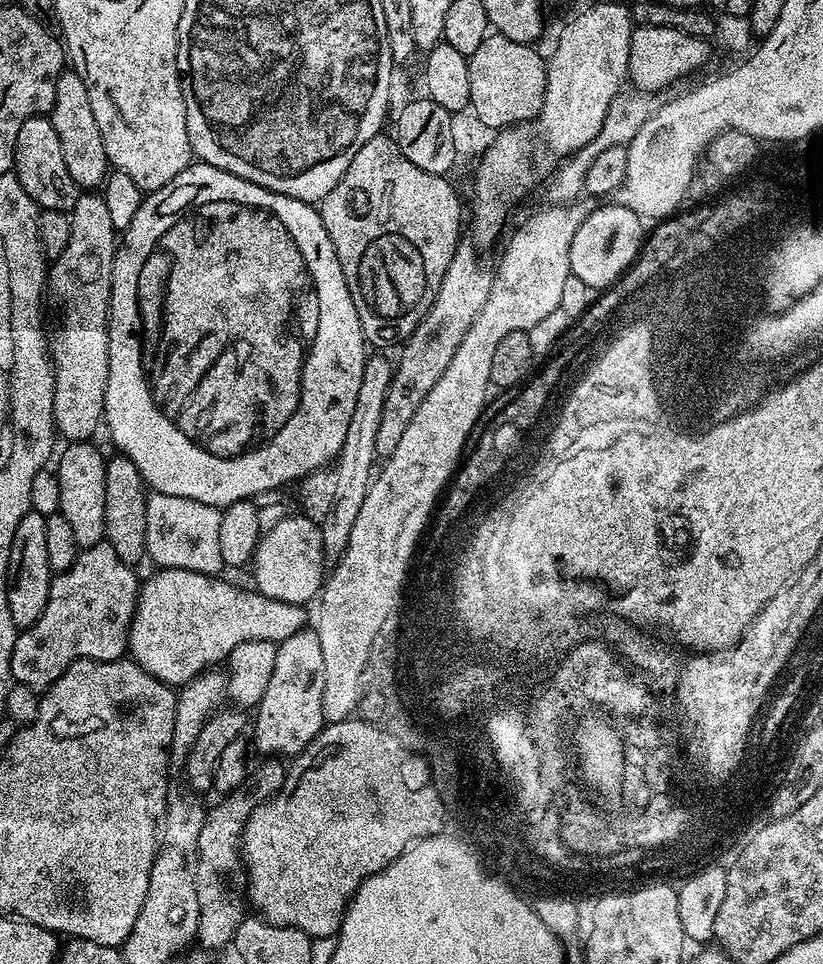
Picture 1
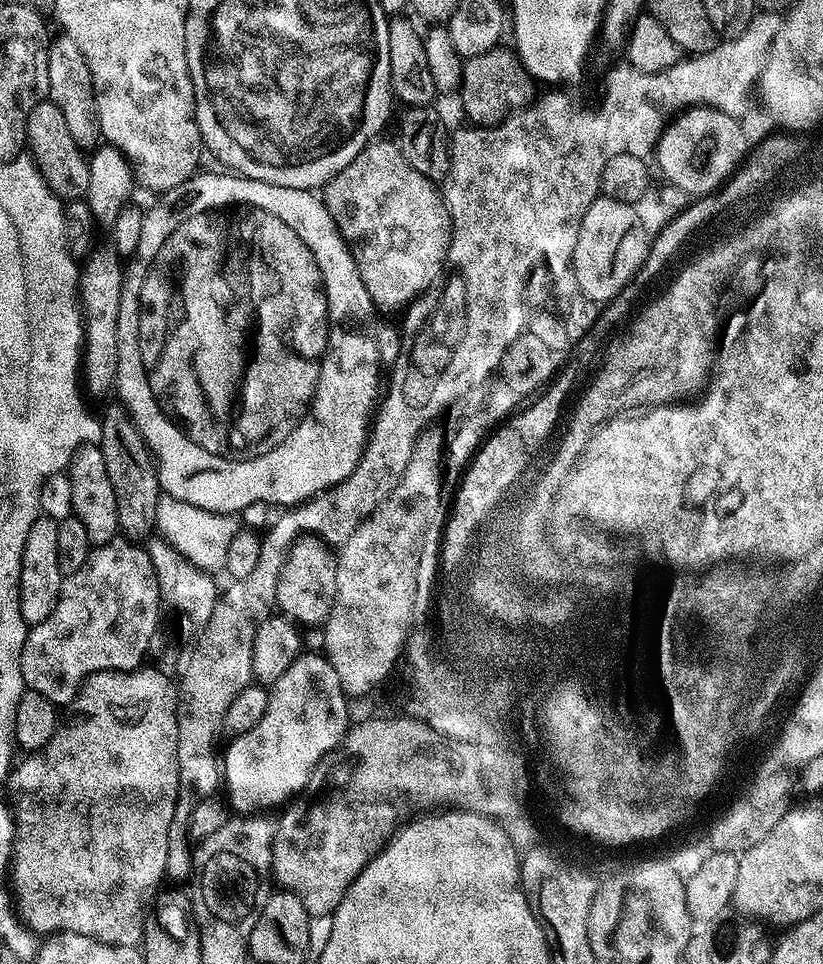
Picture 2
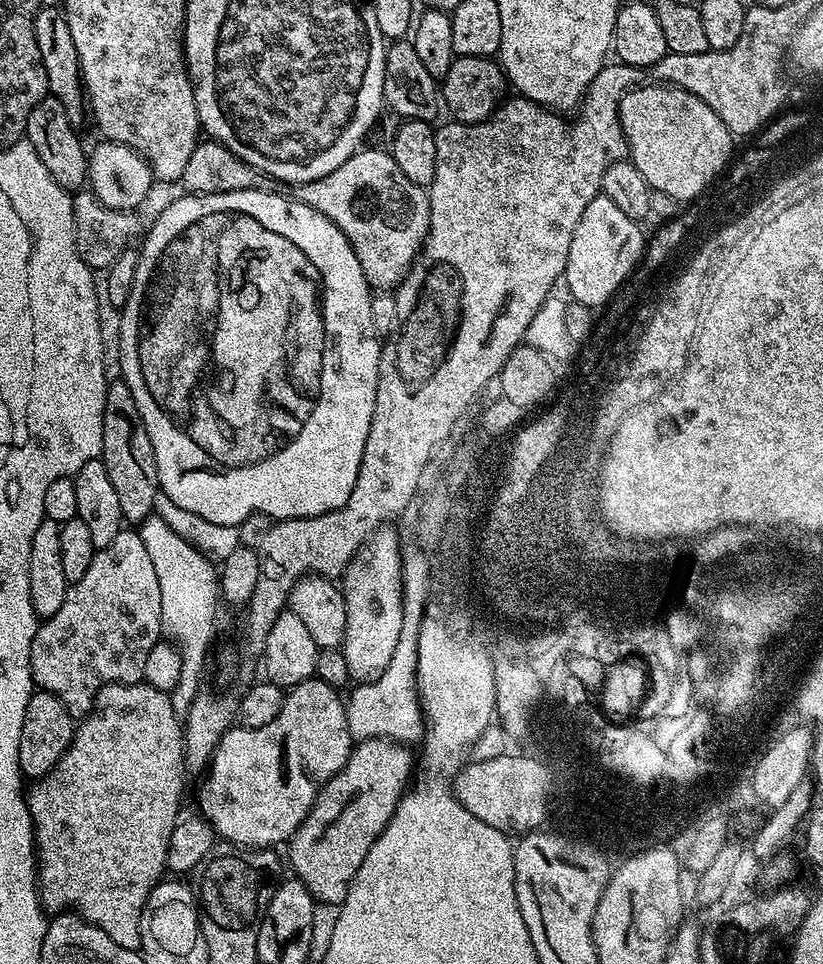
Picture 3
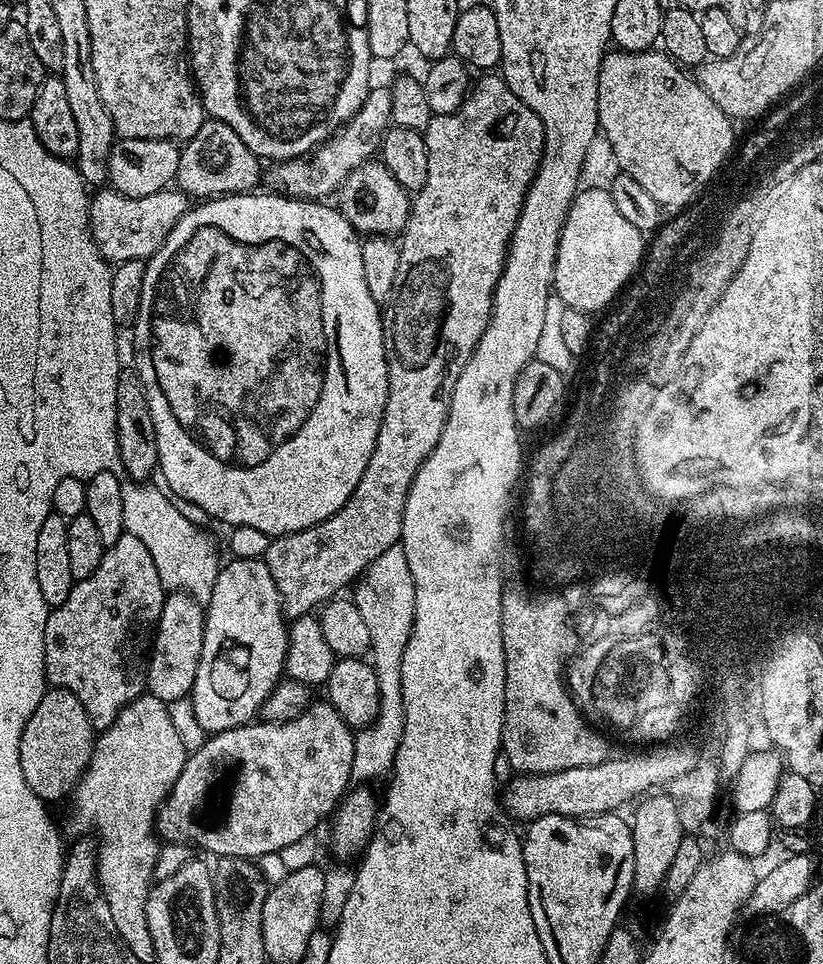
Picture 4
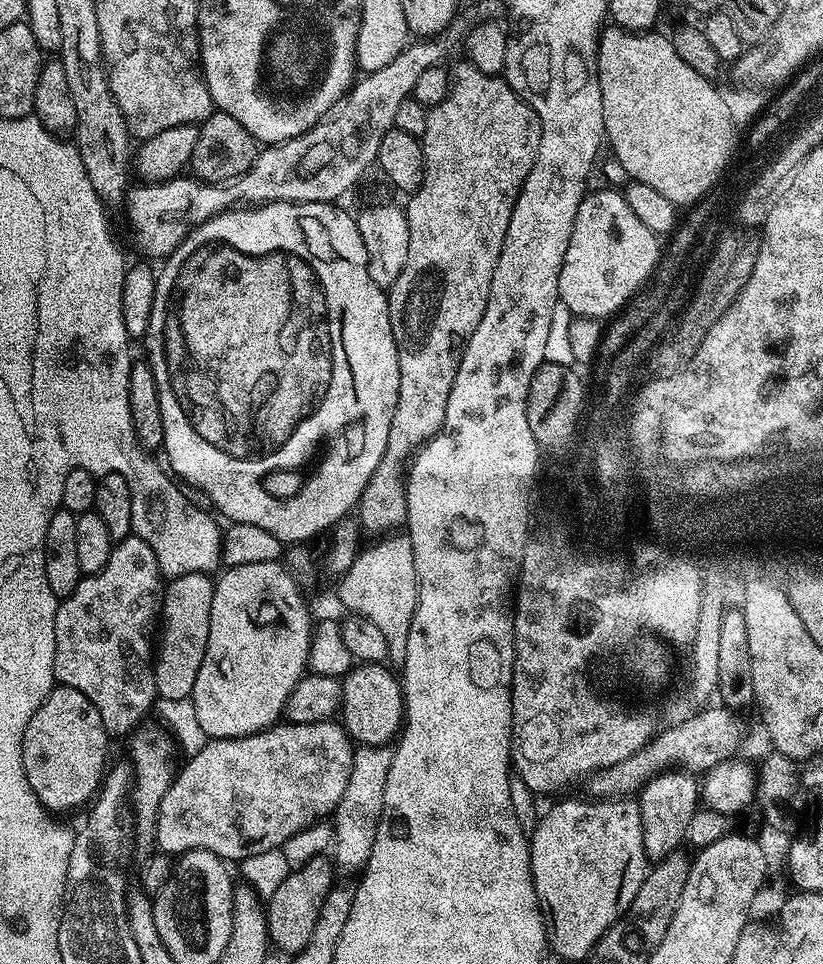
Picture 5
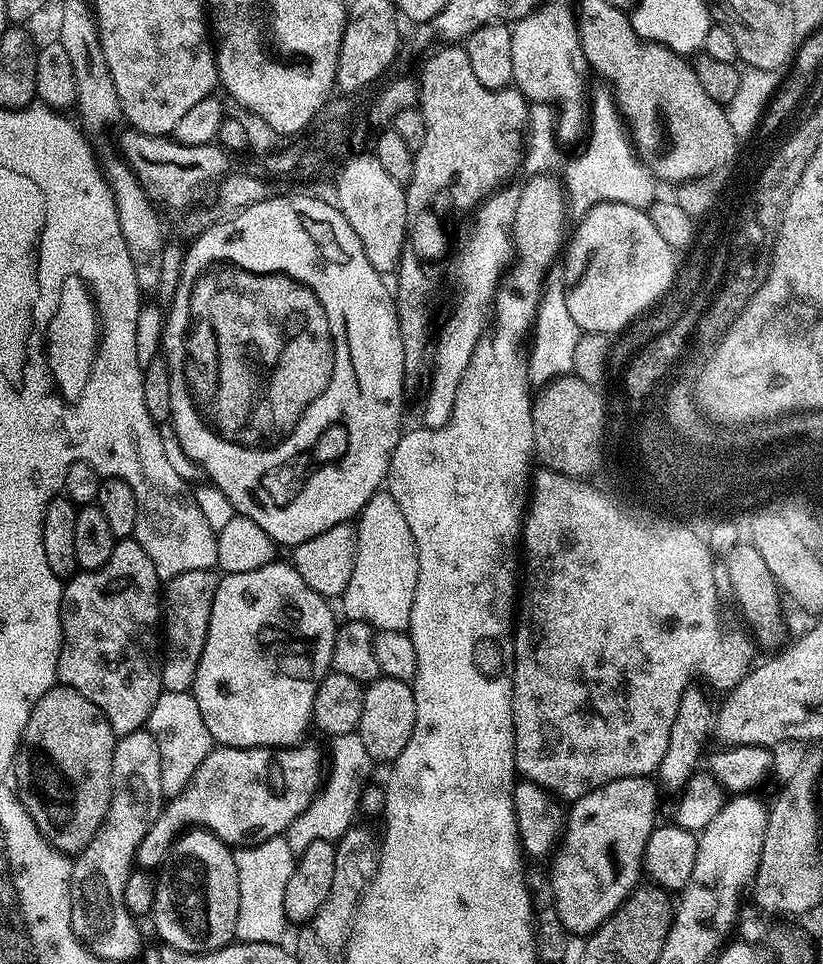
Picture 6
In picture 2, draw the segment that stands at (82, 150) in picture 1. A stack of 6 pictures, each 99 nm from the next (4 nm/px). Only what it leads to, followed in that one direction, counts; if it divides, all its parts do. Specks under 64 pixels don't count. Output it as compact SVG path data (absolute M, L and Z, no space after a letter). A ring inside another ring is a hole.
M63 34L57 36L57 40L55 37L48 46L47 99L51 100L54 106L58 106L58 110L62 110L66 127L70 130L70 138L74 138L74 142L81 149L88 150L101 139L90 66L86 66L86 58L82 58L82 50L78 50L78 42L74 42L74 38Z

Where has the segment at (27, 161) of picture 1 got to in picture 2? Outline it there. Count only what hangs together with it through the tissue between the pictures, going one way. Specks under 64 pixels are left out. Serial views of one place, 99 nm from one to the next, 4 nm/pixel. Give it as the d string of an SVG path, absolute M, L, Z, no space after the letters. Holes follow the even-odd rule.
M45 98L41 104L34 106L34 110L30 110L24 134L30 158L36 163L36 168L48 189L61 202L84 200L90 186L89 157L76 145L74 138L70 138L70 130L66 127L62 110L58 110L58 106L54 106L51 100Z

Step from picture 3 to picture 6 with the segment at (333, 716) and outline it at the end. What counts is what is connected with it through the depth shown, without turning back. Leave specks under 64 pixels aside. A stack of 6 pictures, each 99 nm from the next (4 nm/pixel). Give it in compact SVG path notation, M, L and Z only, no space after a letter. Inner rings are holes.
M301 742L291 748L226 748L223 746L213 747L208 757L197 768L197 772L189 780L189 784L185 786L180 794L176 797L169 799L164 807L160 809L160 817L155 820L150 826L150 830L142 838L140 849L136 851L136 858L139 867L144 870L156 870L163 865L164 861L168 859L168 853L172 851L173 844L176 843L178 837L185 830L196 829L206 832L212 832L216 837L223 842L223 844L231 846L233 849L241 849L254 847L256 844L264 843L268 839L276 837L283 837L292 822L300 814L302 814L315 799L317 793L320 792L322 787L322 777L326 772L326 756L323 752L320 753L314 745L308 744L309 742Z

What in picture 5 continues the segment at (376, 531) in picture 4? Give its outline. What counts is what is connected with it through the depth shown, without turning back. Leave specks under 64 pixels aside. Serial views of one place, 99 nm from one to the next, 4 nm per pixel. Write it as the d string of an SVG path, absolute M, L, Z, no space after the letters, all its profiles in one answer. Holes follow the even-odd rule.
M450 332L440 334L440 338L430 338L420 350L412 350L408 356L398 356L398 366L402 366L398 378L398 406L394 410L394 422L390 422L386 454L382 454L382 462L378 462L378 470L374 470L370 482L366 482L366 490L362 490L358 505L358 517L365 529L370 528L376 532L398 524L403 525L407 521L408 511L404 494L406 482L402 477L407 460L431 436L439 434L446 418L450 386L454 386L456 377L456 372L450 372L450 368L456 368L460 363L458 340L452 340L450 336Z

